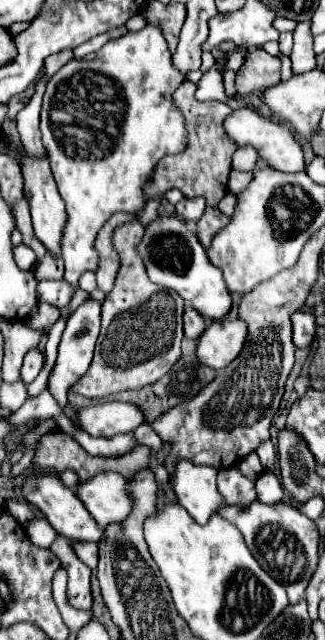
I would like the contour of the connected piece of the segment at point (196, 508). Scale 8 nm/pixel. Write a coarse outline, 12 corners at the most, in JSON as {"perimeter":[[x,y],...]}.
{"perimeter":[[177,461],[171,485],[199,525],[227,505],[217,469]]}

